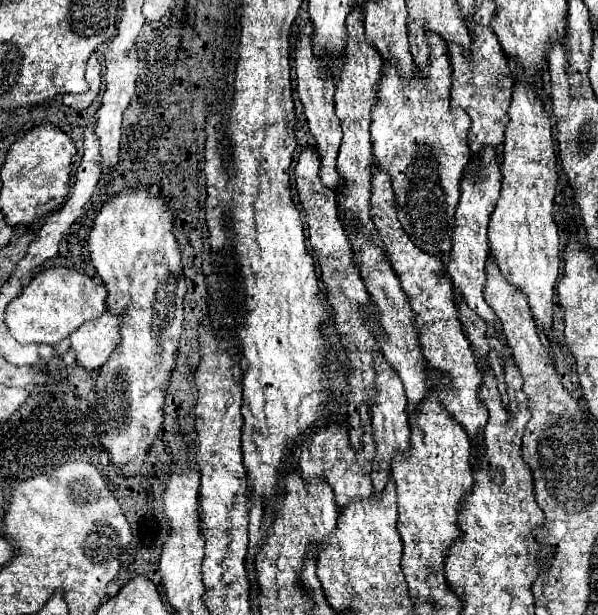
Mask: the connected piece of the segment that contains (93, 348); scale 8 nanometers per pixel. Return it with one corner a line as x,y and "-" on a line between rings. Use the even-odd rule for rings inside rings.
105,310
101,318
85,322
71,334
71,348
77,352
77,362
87,370
101,368
119,342
119,318
109,310

